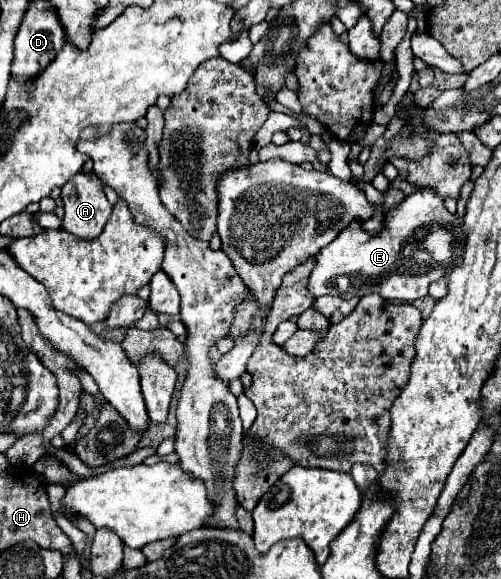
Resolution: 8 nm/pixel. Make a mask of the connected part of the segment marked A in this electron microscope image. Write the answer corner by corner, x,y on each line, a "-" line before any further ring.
77,172
61,188
61,198
65,206
63,230
83,240
97,238
103,232
113,206
105,198
103,184
97,176

